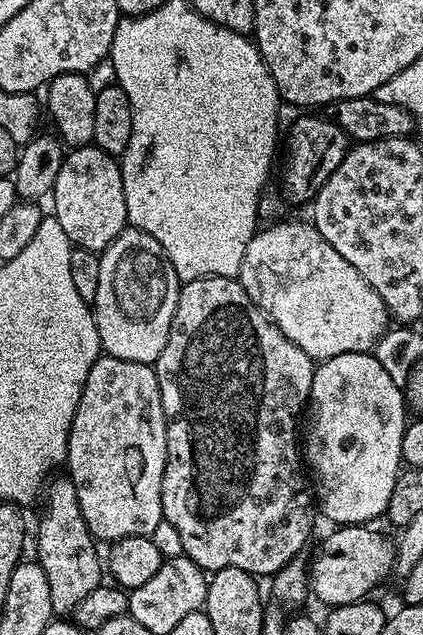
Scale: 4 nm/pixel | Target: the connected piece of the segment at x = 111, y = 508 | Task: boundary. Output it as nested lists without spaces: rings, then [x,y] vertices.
[[[101,354],[94,366],[90,366],[74,422],[70,426],[66,472],[74,482],[86,526],[97,541],[111,542],[131,536],[151,536],[154,526],[158,526],[158,522],[164,519],[162,478],[168,457],[167,425],[153,365]]]

